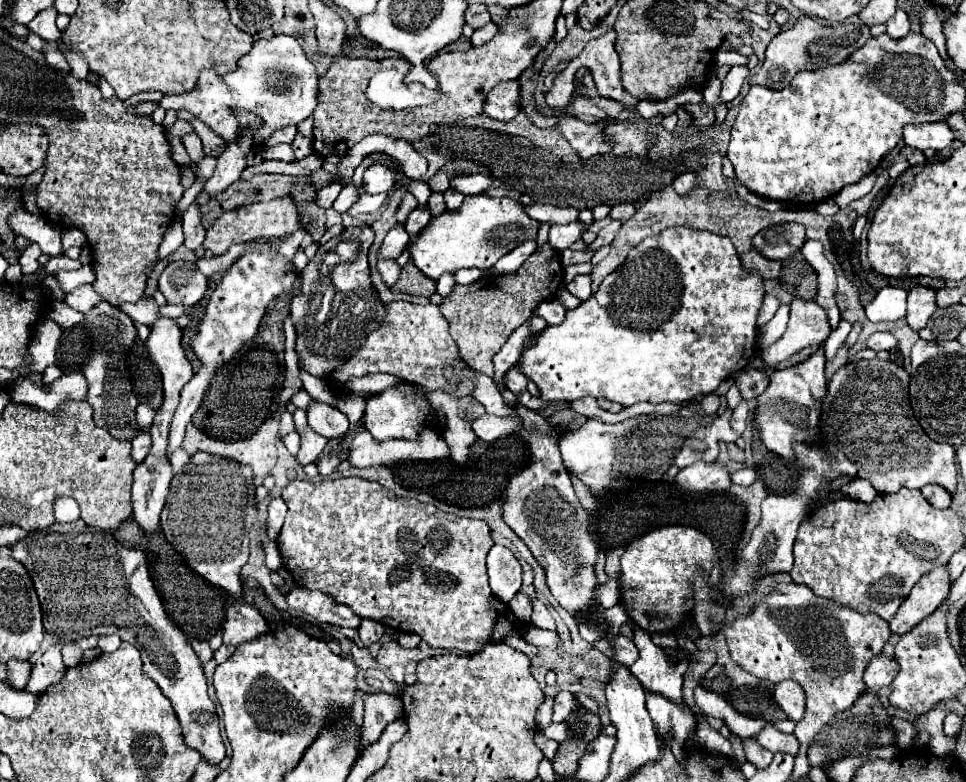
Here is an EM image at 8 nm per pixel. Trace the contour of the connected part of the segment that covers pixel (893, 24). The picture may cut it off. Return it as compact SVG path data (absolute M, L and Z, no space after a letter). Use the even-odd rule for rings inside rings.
M898 9L896 15L892 19L888 19L886 27L888 27L886 33L892 39L902 39L902 37L906 37L910 33L910 19L908 19L908 15L902 9Z

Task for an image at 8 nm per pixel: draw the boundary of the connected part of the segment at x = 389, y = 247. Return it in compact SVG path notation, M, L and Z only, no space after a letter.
M396 223L390 231L388 231L388 235L386 235L386 239L384 239L384 243L382 243L382 247L380 247L380 259L386 259L386 257L400 257L400 253L404 251L404 247L406 247L406 243L410 241L410 235L408 235L408 231L404 229L404 223Z

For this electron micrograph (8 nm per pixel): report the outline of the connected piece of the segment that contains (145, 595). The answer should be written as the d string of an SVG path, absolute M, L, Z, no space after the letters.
M78 519L74 523L54 523L48 529L32 531L32 535L28 535L26 539L18 541L12 547L12 555L28 569L34 581L44 611L46 633L58 635L64 641L78 641L90 635L112 635L112 633L120 635L122 641L134 645L140 651L144 663L142 667L144 675L148 675L170 699L174 713L182 725L186 745L200 751L200 755L212 763L220 763L224 759L224 743L220 737L218 715L214 703L206 693L208 685L206 675L202 671L202 663L196 651L188 645L188 639L182 633L182 629L176 627L168 617L162 597L154 587L146 551L142 549L108 551L108 535L100 535L100 529L90 527Z

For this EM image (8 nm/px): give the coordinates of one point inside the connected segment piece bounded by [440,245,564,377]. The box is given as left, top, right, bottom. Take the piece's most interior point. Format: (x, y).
(482, 315)

